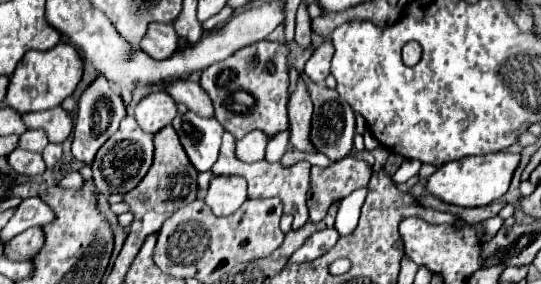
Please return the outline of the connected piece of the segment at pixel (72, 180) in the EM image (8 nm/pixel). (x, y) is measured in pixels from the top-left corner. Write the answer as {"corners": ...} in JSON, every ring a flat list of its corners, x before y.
{"corners":[[68,172,58,180,58,186,60,188,78,188,78,186,82,186,82,182,84,182,84,178,78,172]]}

